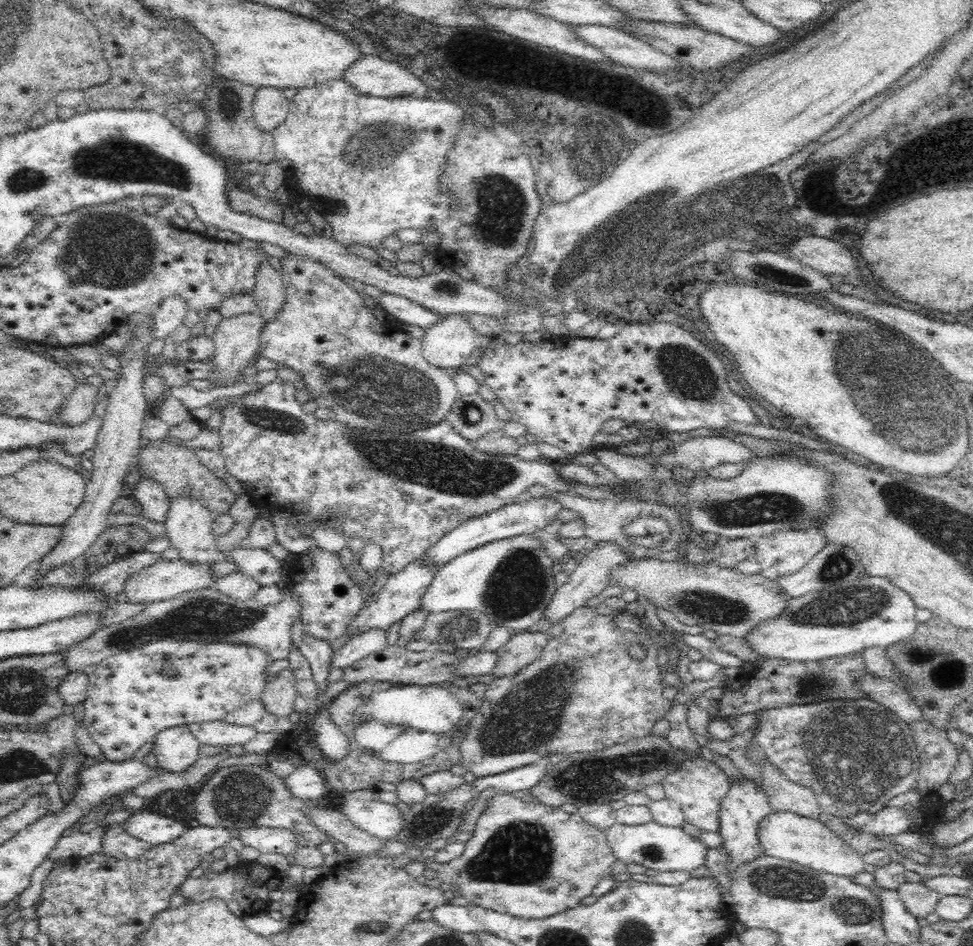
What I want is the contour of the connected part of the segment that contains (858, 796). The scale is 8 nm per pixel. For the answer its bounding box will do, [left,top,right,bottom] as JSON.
[746,698,920,819]

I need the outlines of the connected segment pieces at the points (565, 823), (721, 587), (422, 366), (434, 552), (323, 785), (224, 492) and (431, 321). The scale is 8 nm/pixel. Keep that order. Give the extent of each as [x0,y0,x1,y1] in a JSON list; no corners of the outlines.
[[412,793,617,919],[610,560,793,638],[259,253,460,432],[422,493,564,566],[285,764,329,799],[136,440,237,515],[375,293,443,331]]

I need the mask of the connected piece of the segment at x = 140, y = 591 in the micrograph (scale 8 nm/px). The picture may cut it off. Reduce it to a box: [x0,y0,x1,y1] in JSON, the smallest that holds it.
[122,559,218,603]

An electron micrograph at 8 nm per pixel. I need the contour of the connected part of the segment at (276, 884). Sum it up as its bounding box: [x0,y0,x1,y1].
[180,861,285,918]

